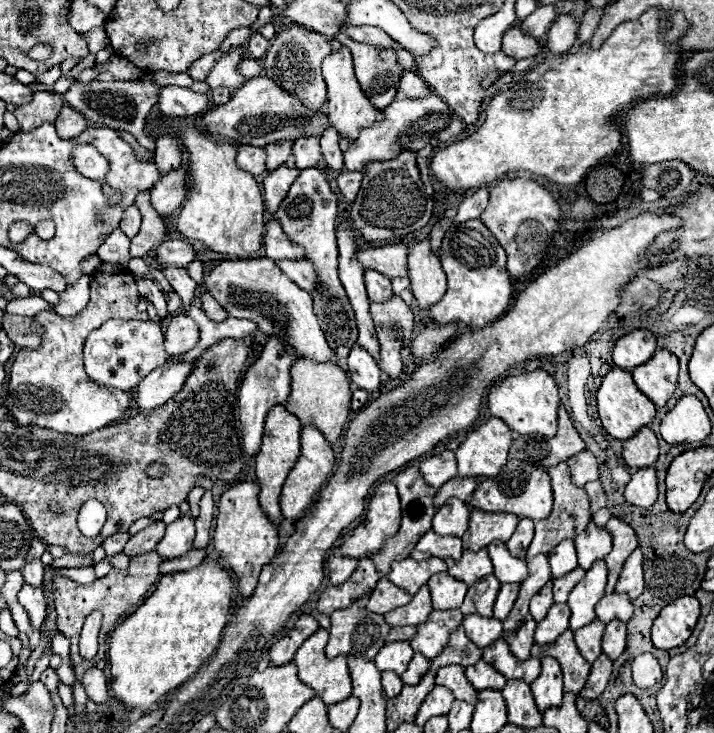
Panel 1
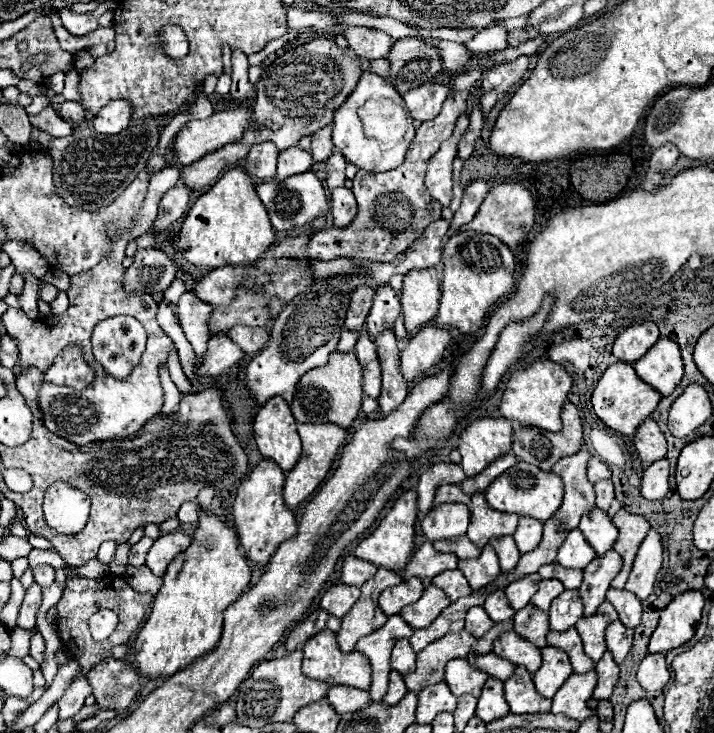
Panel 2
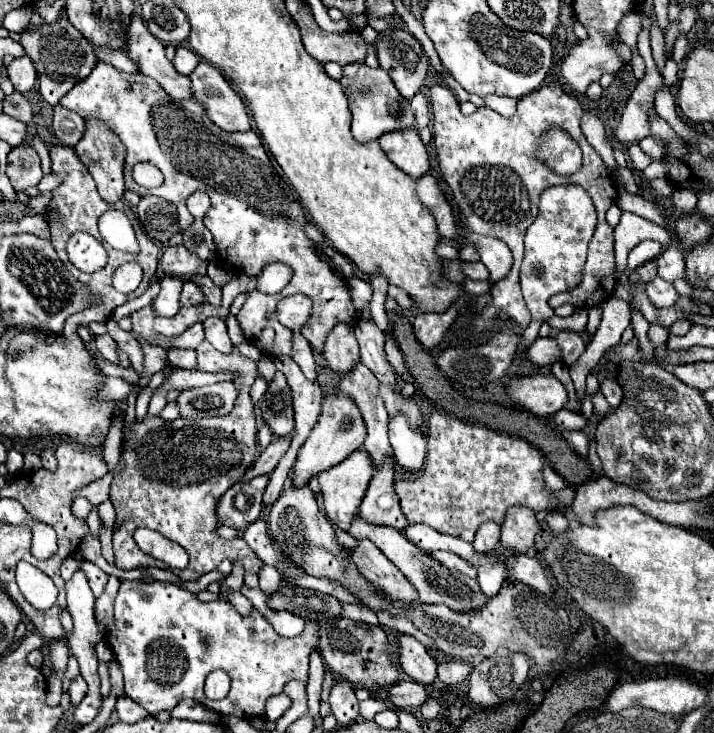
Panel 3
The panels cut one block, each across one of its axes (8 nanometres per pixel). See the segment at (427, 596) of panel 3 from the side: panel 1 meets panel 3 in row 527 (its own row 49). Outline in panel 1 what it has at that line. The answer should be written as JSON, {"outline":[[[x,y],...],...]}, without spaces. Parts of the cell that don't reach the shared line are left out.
{"outline":[[[338,32],[334,38],[352,50],[354,72],[360,88],[364,90],[372,106],[384,110],[394,100],[400,76],[404,72],[404,68],[396,60],[396,54],[386,48],[352,42],[344,32]]]}

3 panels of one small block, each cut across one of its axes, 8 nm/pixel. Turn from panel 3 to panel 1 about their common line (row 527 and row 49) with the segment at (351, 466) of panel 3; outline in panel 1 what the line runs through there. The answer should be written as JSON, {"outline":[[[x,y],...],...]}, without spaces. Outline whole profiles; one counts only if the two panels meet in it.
{"outline":[[[342,46],[340,50],[336,50],[324,58],[322,76],[324,76],[326,88],[328,88],[328,118],[330,118],[330,124],[342,136],[346,136],[348,140],[356,140],[360,128],[372,126],[376,120],[382,118],[382,112],[376,110],[370,104],[370,100],[364,96],[364,92],[360,90],[360,84],[354,76],[354,68],[352,68],[352,54],[346,46]]]}

